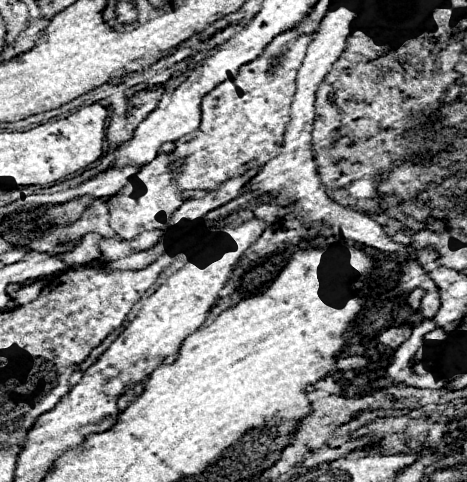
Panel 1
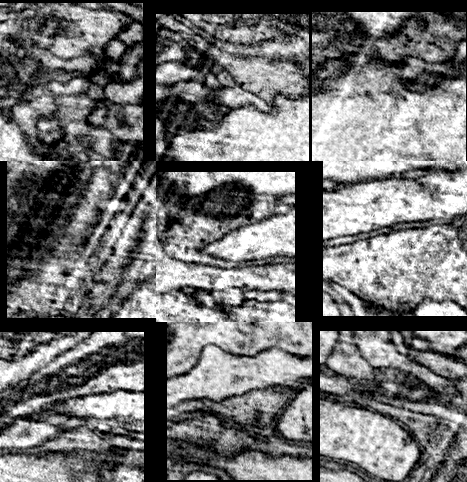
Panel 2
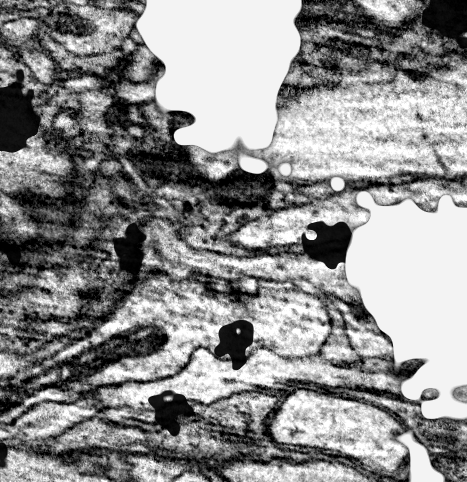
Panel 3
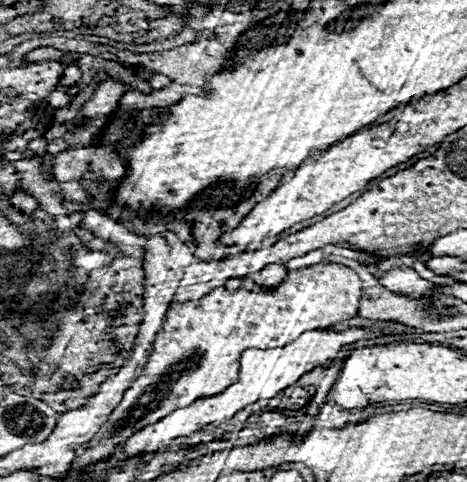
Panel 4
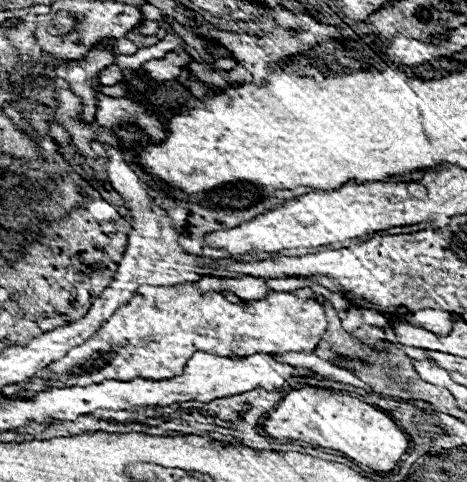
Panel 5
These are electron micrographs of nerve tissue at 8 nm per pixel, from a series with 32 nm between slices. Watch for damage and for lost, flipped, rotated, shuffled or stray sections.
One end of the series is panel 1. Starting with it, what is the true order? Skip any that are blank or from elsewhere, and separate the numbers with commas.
1, 5, 4, 2, 3

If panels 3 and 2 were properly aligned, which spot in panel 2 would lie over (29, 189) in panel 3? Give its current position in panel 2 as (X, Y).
(35, 185)

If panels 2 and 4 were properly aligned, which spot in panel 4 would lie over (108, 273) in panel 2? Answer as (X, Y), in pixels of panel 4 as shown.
(131, 314)

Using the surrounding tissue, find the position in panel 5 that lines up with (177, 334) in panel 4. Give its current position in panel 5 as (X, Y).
(138, 311)

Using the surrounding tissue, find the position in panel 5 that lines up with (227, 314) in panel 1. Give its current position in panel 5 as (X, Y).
(281, 185)

